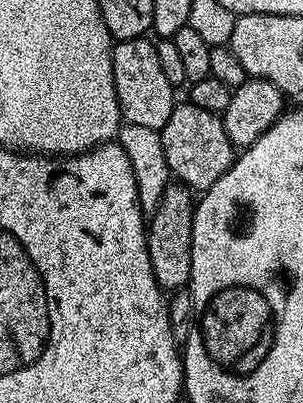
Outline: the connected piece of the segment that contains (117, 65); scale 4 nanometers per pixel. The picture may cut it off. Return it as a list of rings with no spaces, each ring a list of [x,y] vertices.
[[[137,36],[131,40],[117,41],[112,48],[112,78],[125,123],[161,130],[168,118],[172,118],[176,88],[170,84],[163,67],[160,66],[157,46],[153,39]]]

